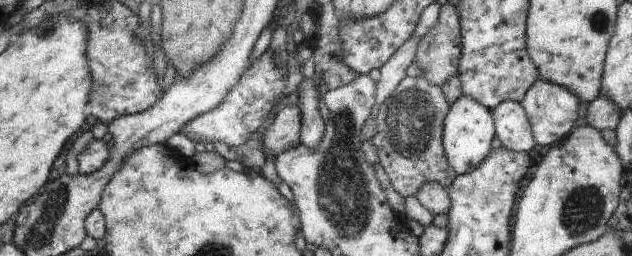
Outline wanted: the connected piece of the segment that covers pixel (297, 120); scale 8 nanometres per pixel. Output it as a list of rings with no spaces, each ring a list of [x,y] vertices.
[[[299,104],[282,109],[262,134],[261,142],[266,157],[275,157],[277,160],[283,152],[298,148],[298,144],[303,143],[302,126],[304,122]]]

